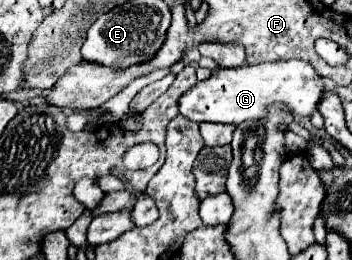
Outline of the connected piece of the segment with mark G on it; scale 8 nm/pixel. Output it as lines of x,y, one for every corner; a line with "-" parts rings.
305,60
267,62
267,64
245,64
241,68
219,68
205,82
189,88
181,96
179,112
193,122
221,122
241,124
245,120
267,118
269,106
283,104
295,118
311,118
325,94
323,78

